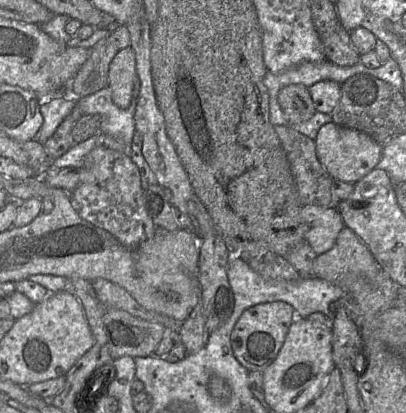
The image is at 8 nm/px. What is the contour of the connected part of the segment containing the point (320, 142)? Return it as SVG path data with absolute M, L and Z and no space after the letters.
M332 122L319 129L315 143L318 158L330 176L353 184L376 168L383 151L382 145L368 134Z

